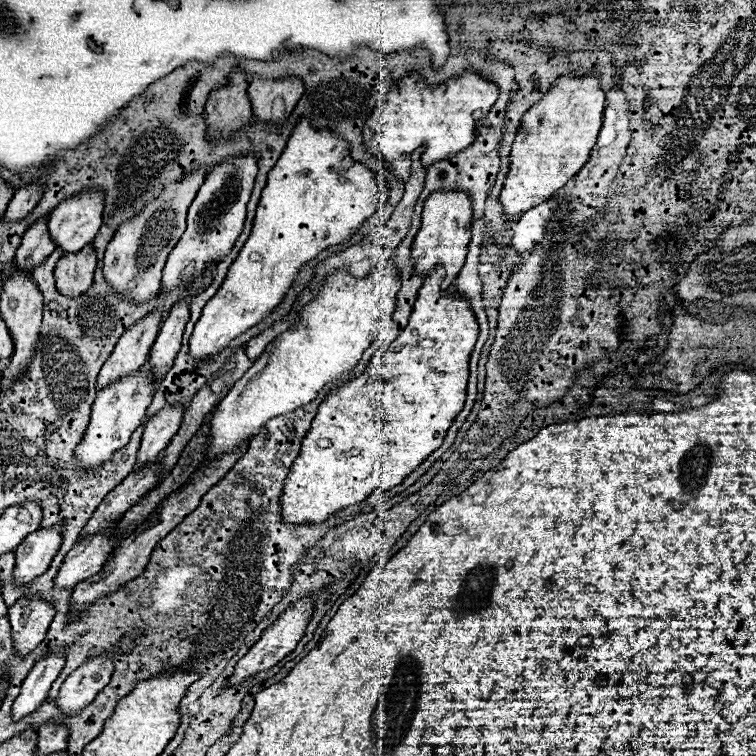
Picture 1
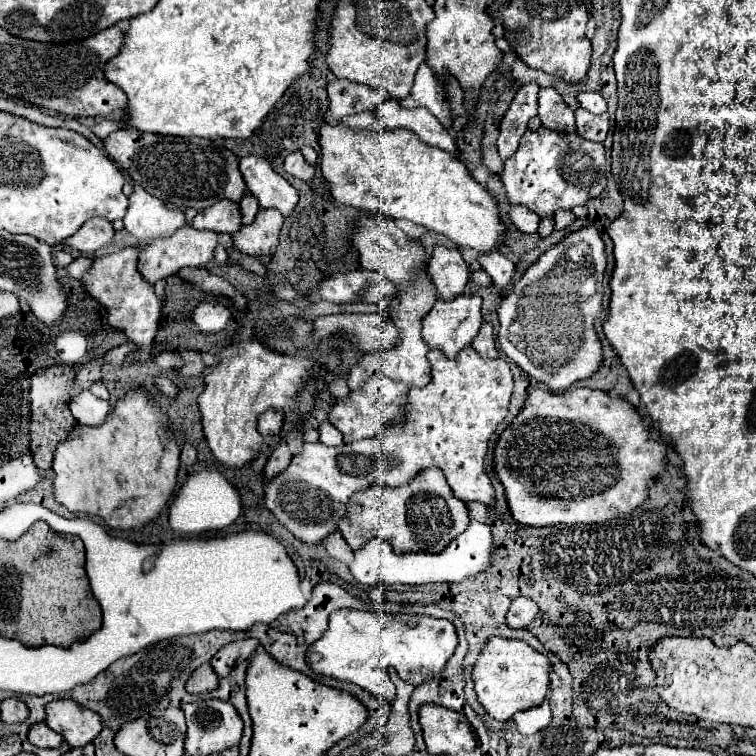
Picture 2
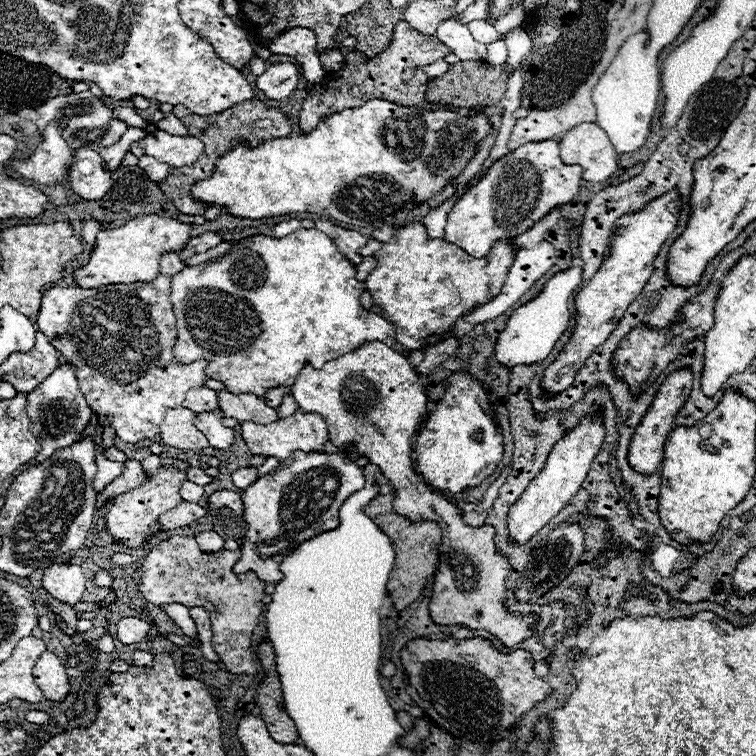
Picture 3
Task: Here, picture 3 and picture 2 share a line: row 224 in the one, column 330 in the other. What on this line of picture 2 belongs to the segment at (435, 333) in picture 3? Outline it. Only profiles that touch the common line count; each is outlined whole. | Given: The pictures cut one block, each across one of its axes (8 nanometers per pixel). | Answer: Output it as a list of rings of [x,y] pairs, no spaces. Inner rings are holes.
[[[374,374],[364,382],[364,388],[358,392],[350,392],[344,398],[336,398],[332,410],[328,412],[328,420],[334,428],[338,428],[344,436],[344,444],[362,440],[362,438],[376,438],[384,434],[390,426],[402,424],[406,420],[406,402],[408,402],[408,386],[402,382],[394,382],[384,374]]]

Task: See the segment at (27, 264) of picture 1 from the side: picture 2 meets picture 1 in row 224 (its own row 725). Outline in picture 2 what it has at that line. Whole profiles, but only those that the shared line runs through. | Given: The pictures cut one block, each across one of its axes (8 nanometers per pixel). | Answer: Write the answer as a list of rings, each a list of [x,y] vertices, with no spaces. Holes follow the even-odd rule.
[[[36,722],[36,726],[32,726],[28,730],[28,740],[38,748],[56,748],[56,746],[60,746],[62,736],[54,730],[50,730],[46,726],[46,722]]]

